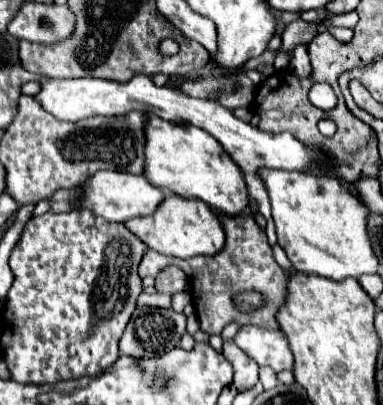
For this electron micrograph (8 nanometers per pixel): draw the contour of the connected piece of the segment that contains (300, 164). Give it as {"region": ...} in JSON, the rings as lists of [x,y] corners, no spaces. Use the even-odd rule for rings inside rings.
{"region":[[[135,75],[127,83],[117,83],[107,79],[49,79],[41,85],[41,91],[35,95],[35,99],[43,105],[43,109],[47,109],[47,113],[51,113],[59,121],[83,121],[87,117],[97,117],[97,115],[123,115],[129,111],[143,111],[147,115],[157,115],[167,121],[189,123],[199,129],[205,129],[223,145],[229,157],[245,173],[249,199],[258,204],[259,213],[267,219],[265,231],[271,245],[275,243],[271,205],[265,185],[257,175],[257,169],[269,167],[269,169],[285,169],[285,171],[299,171],[299,173],[309,173],[313,169],[319,169],[323,175],[327,175],[337,167],[335,157],[329,151],[325,151],[321,145],[305,145],[299,139],[295,139],[291,133],[277,133],[277,135],[263,133],[257,127],[237,119],[233,111],[229,111],[219,103],[185,95],[179,89],[171,91],[169,87],[155,87],[151,77],[147,75]]]}

